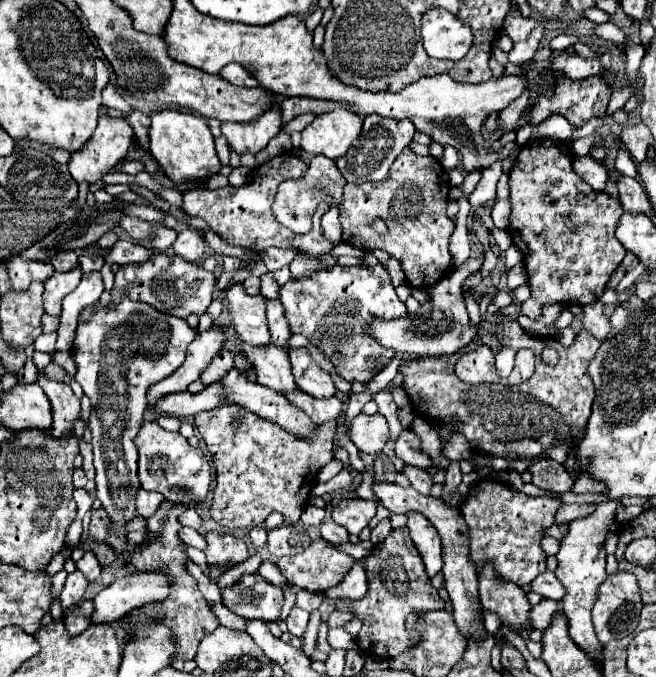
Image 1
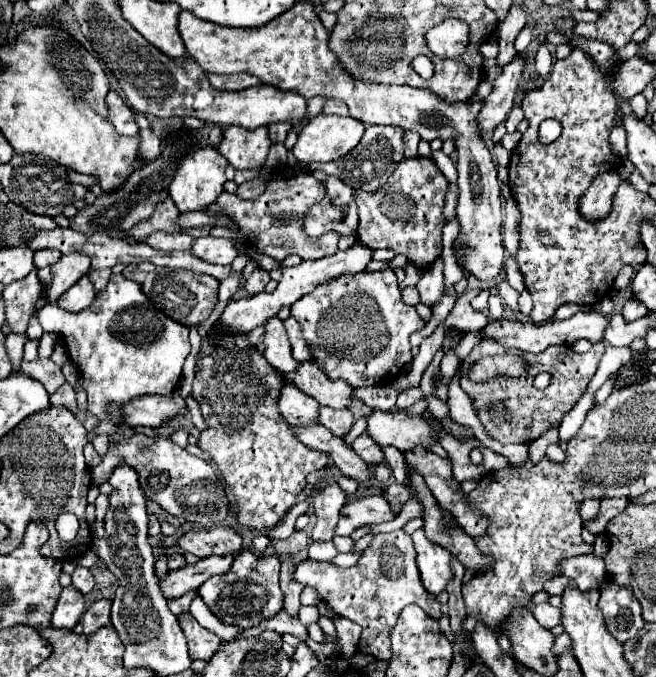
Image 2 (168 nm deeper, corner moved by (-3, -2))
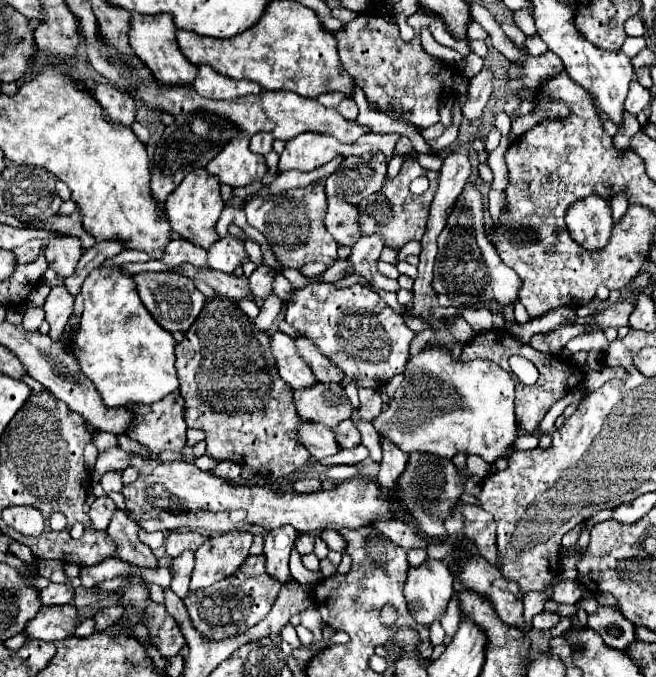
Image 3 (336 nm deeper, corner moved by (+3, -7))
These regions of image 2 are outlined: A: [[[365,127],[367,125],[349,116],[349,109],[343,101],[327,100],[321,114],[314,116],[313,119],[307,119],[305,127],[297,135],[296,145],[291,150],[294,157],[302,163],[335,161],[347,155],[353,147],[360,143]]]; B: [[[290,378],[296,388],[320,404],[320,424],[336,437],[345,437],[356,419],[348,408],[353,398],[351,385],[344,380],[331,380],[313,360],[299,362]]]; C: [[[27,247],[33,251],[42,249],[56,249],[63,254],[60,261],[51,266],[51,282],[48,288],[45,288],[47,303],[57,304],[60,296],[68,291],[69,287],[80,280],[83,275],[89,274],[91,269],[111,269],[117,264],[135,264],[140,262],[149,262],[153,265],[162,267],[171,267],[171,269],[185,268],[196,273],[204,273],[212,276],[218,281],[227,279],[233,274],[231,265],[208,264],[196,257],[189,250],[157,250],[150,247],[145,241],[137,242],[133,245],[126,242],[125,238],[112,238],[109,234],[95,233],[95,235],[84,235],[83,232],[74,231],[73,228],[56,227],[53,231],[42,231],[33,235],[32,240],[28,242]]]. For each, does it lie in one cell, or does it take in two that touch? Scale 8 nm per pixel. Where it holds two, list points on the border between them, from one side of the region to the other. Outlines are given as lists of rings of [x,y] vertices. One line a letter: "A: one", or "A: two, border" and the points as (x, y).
A: two, border (321, 114), (332, 113), (348, 116)
B: two, border (320, 406), (327, 405), (334, 408), (347, 408)
C: two, border (63, 255), (67, 253), (85, 254), (90, 259), (91, 268)

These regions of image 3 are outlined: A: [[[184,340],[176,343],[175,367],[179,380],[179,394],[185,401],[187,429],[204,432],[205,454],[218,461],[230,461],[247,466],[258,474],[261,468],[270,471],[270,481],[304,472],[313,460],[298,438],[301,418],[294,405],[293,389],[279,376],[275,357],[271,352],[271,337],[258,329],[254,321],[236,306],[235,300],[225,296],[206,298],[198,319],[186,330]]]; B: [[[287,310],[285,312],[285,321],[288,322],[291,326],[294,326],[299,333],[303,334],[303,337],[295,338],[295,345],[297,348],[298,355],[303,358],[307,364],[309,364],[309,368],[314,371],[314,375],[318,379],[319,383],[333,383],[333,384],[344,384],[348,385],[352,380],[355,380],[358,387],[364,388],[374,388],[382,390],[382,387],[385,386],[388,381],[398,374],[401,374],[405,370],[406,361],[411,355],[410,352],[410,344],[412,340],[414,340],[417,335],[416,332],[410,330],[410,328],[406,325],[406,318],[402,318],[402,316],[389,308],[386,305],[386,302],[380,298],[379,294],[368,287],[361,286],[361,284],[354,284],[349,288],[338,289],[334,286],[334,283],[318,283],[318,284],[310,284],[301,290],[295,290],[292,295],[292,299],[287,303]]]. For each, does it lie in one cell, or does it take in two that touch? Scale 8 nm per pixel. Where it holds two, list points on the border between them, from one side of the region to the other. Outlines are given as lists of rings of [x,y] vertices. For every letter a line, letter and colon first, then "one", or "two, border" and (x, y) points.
A: one
B: two, border (303, 337), (307, 337), (343, 371), (343, 383)

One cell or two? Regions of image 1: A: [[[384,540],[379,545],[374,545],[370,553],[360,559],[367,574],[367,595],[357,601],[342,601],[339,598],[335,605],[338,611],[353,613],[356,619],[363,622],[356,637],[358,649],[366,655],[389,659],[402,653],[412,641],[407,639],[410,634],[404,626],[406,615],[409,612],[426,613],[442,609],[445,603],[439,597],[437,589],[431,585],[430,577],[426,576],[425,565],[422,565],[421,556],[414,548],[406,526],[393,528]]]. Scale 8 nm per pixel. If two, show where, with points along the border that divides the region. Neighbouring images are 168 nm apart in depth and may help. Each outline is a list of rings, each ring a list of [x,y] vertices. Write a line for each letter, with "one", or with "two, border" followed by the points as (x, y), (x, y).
A: one

